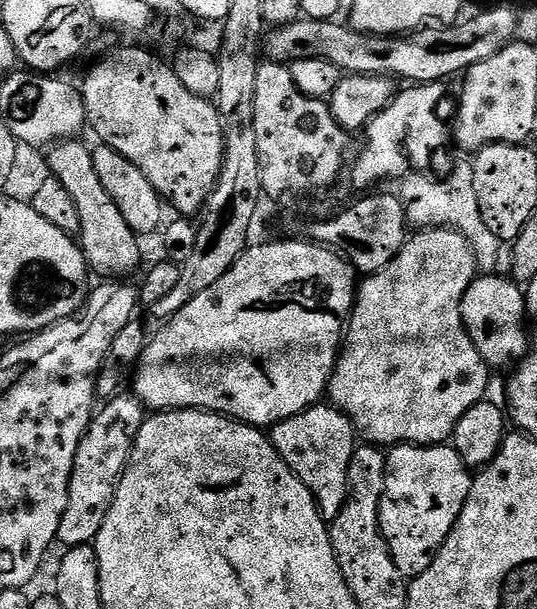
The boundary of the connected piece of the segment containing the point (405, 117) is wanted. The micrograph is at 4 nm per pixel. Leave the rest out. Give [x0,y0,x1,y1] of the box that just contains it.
[354,83,448,192]

